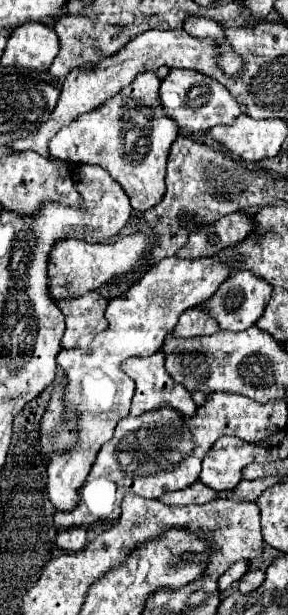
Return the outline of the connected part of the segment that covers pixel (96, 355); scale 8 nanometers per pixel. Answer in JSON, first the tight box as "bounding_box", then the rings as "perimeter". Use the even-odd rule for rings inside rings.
{"bounding_box":[48,255,232,511],"perimeter":[[[218,255],[204,259],[180,259],[166,257],[160,263],[152,265],[138,283],[132,285],[122,297],[110,299],[106,309],[108,329],[98,333],[86,349],[60,351],[58,365],[66,373],[64,385],[64,423],[76,419],[78,441],[66,451],[54,451],[48,461],[48,497],[58,511],[70,511],[78,505],[78,489],[86,481],[90,467],[96,459],[100,447],[112,439],[116,423],[128,415],[130,401],[134,395],[134,381],[124,373],[122,365],[130,357],[150,357],[162,343],[166,333],[170,333],[178,317],[202,301],[214,295],[218,285],[232,275],[232,269],[226,269]]]}

